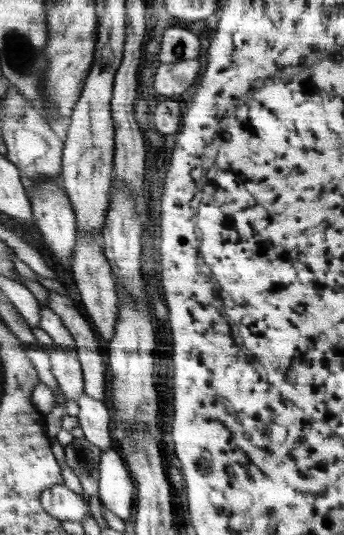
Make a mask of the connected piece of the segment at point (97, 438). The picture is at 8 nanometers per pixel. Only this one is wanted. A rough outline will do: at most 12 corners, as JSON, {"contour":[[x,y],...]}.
{"contour":[[78,396],[84,438],[102,450],[112,446],[106,403]]}

